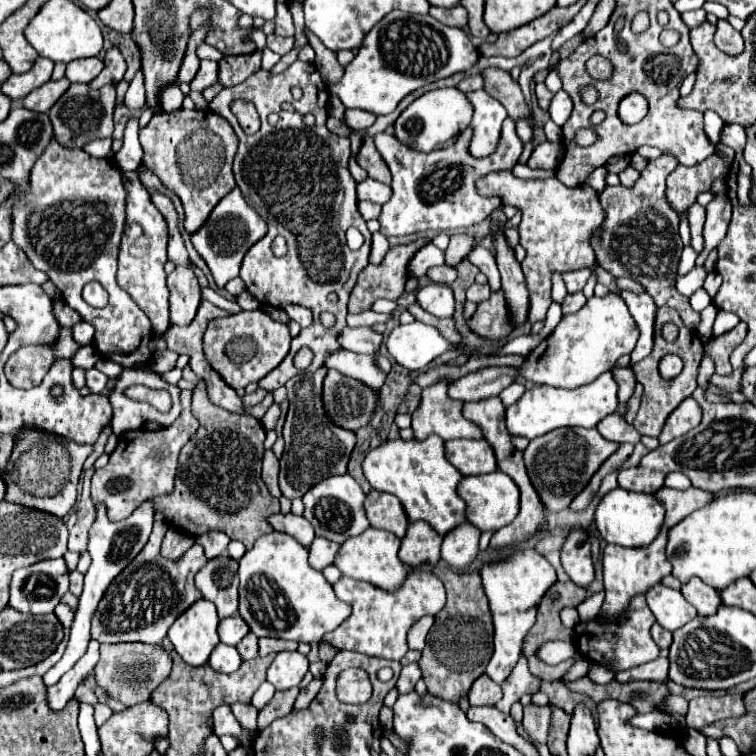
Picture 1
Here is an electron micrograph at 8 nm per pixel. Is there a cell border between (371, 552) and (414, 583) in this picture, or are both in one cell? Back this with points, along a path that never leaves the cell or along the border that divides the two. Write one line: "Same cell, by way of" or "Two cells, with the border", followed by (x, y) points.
Two cells, with the border (342, 575), (353, 578), (353, 580), (369, 582), (369, 584), (378, 586), (383, 590), (393, 591), (401, 586), (402, 581), (405, 581), (408, 574)

